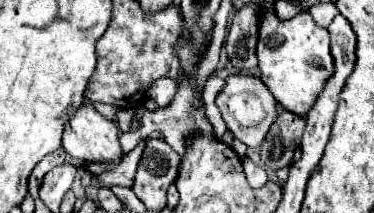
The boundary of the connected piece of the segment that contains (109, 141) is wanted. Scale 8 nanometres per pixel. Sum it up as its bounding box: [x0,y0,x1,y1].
[62,103,122,169]

